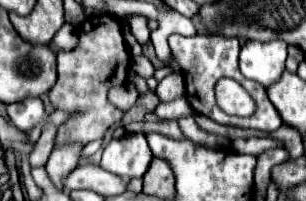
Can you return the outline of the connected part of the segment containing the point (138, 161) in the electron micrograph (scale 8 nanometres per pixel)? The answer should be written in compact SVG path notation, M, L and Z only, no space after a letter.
M127 134L123 138L111 140L101 158L101 166L107 172L113 172L125 180L141 178L151 162L151 148L145 140L145 134Z

